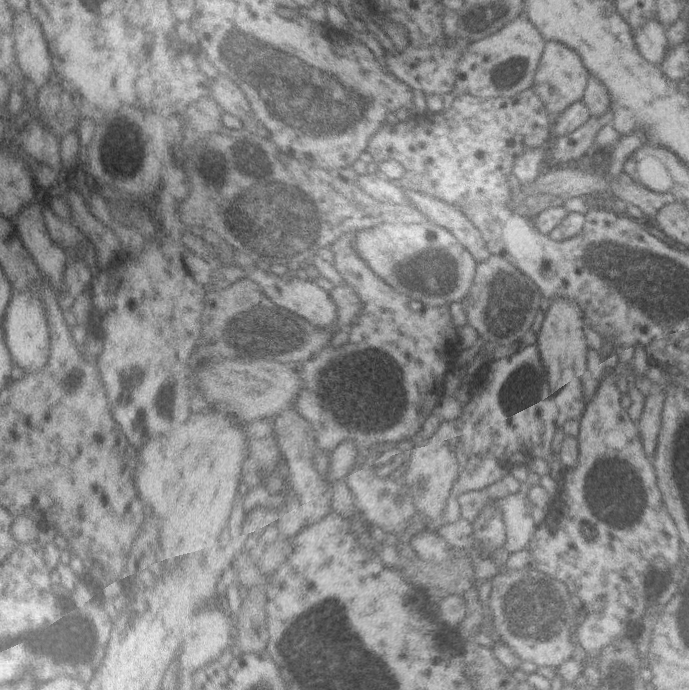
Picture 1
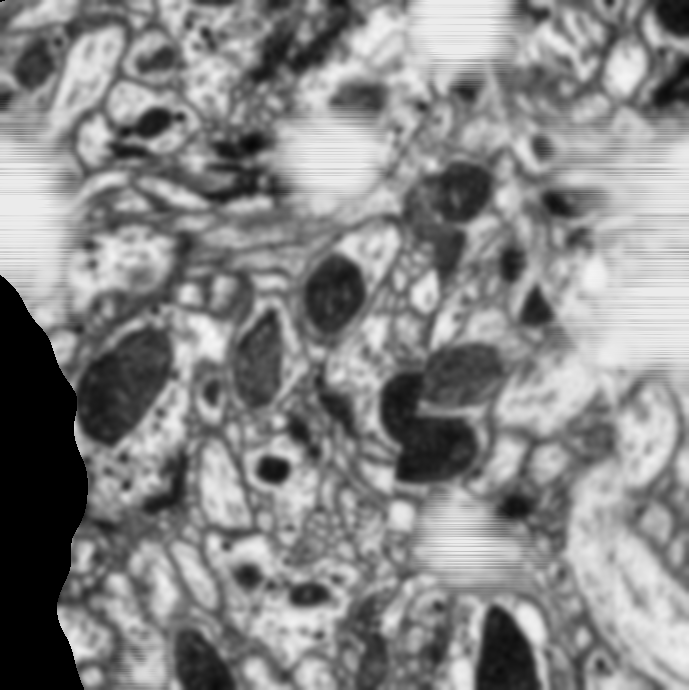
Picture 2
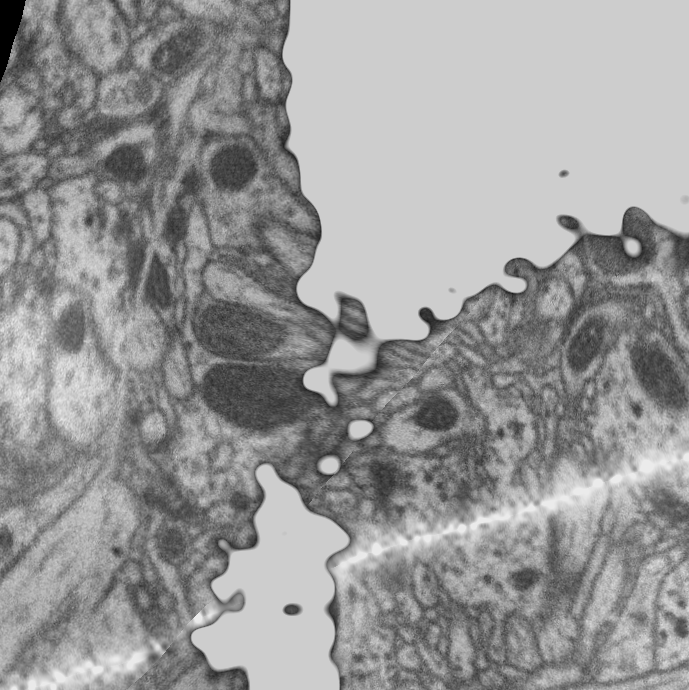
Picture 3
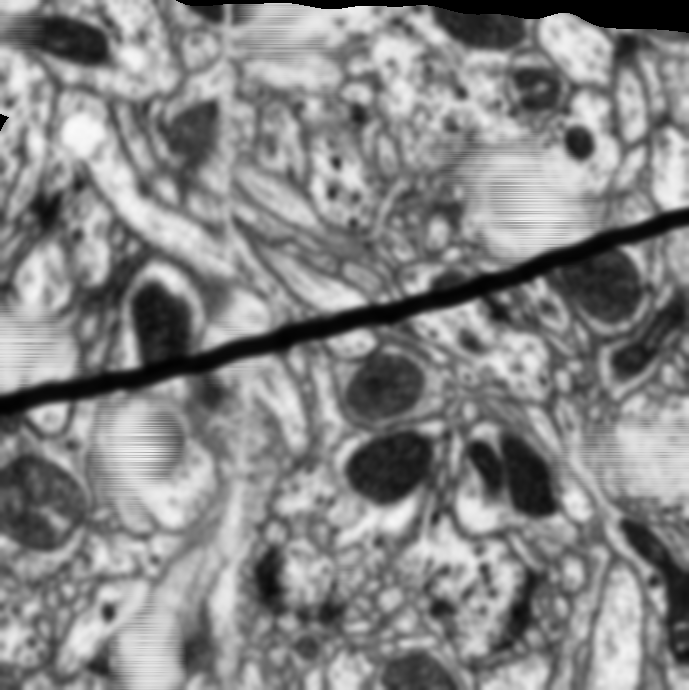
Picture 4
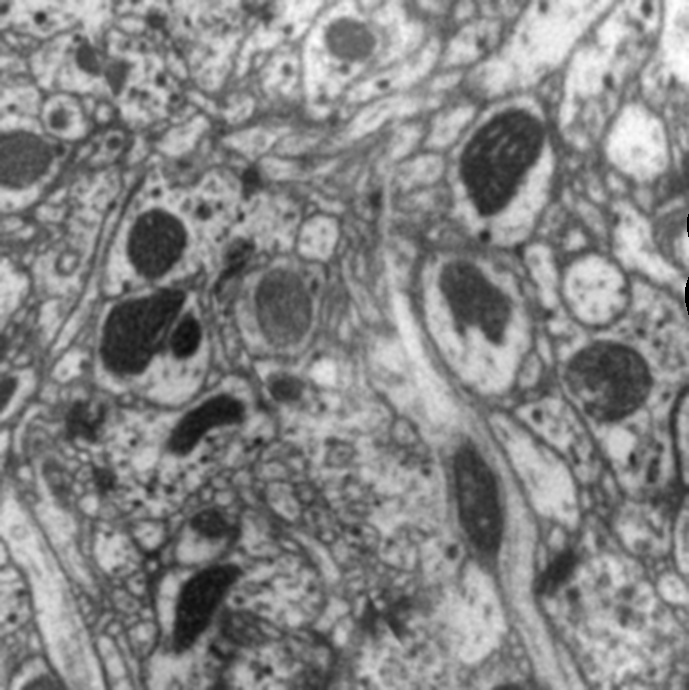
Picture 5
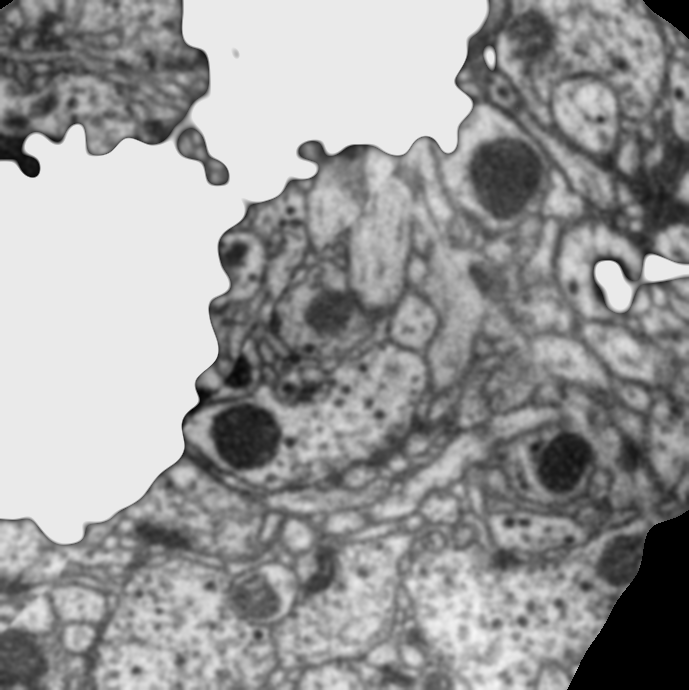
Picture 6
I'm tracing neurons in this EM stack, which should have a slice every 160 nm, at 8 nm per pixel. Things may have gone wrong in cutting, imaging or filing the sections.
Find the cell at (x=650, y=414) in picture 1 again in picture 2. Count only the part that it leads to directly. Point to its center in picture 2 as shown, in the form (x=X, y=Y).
(x=186, y=559)

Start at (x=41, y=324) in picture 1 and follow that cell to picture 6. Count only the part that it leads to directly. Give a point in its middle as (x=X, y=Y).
(x=586, y=111)

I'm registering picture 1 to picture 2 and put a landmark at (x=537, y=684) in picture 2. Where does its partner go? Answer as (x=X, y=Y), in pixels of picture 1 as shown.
(x=287, y=682)

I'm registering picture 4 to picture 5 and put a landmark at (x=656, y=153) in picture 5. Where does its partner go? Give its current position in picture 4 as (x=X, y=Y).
(x=9, y=298)

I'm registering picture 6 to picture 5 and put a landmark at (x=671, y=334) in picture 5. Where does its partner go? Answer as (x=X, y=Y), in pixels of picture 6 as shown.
(x=606, y=30)

